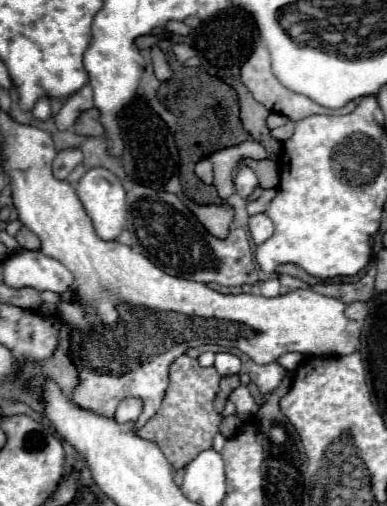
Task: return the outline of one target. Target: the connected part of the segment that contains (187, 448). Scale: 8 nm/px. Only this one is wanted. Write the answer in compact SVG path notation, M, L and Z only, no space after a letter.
M182 355L172 361L168 379L170 385L158 413L142 429L138 429L138 437L154 441L164 453L164 457L170 461L172 469L180 471L190 461L194 461L198 453L210 449L214 437L220 433L222 415L214 409L220 375L214 367L202 367L196 359Z

